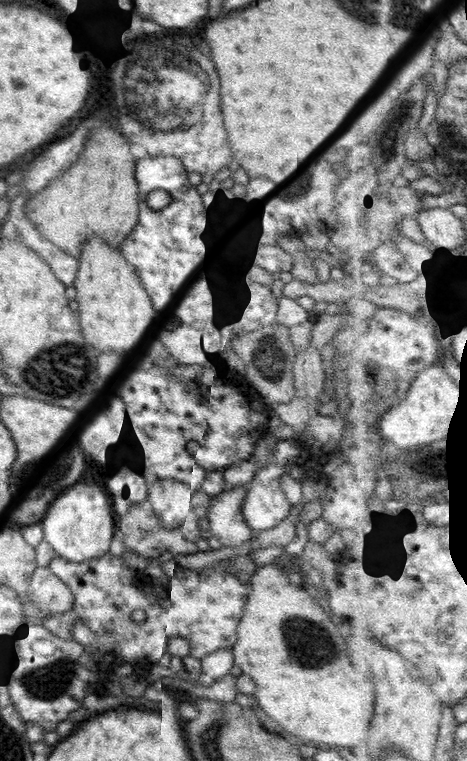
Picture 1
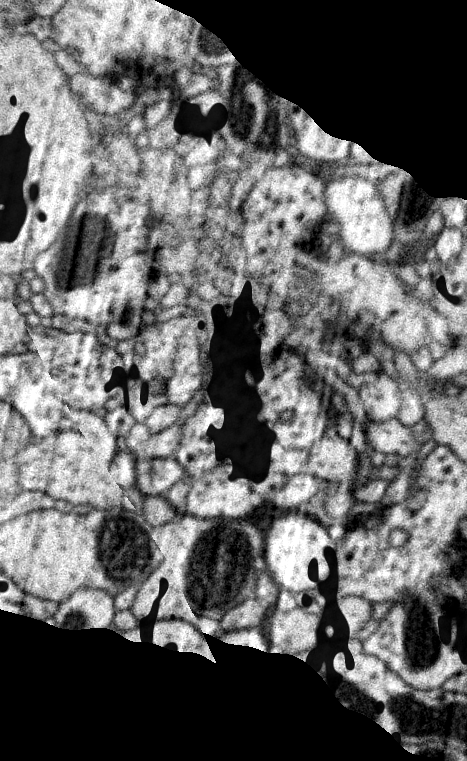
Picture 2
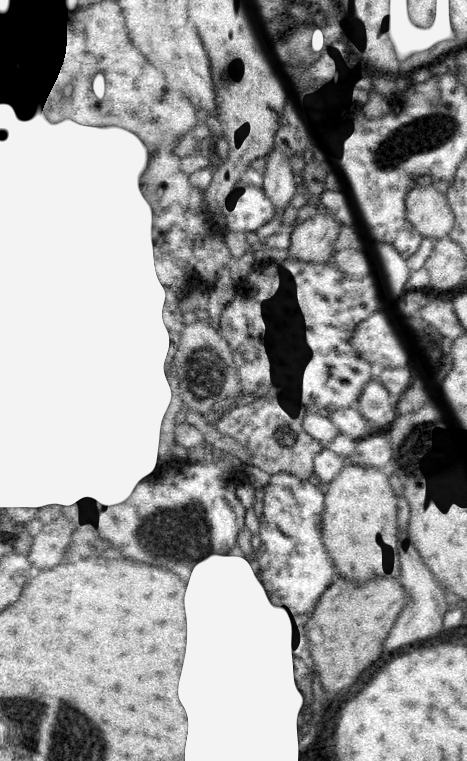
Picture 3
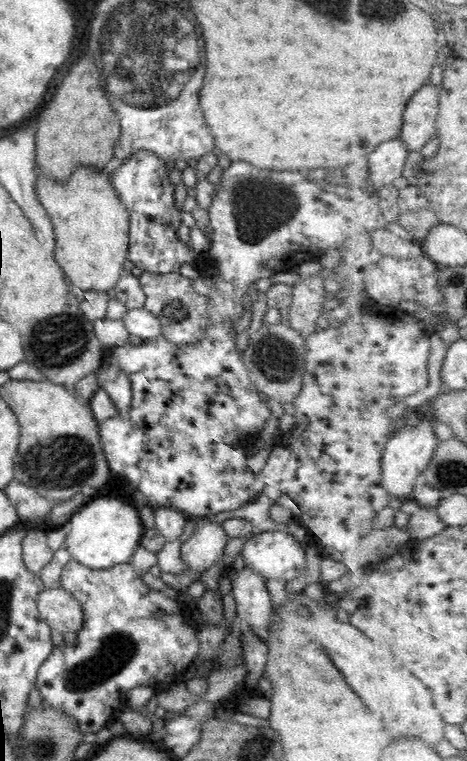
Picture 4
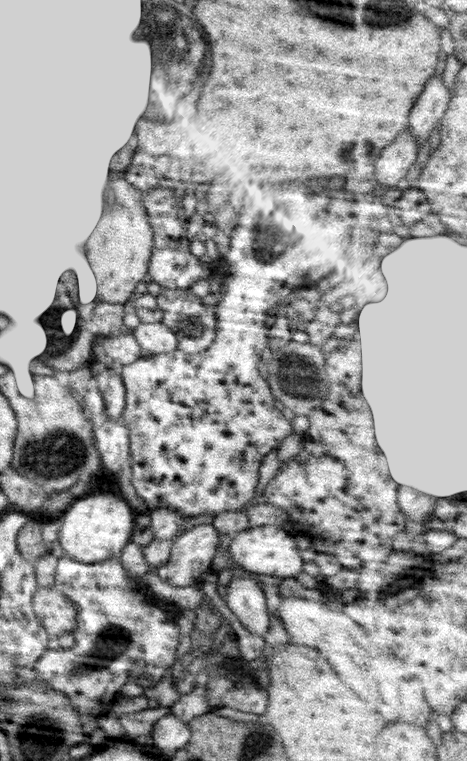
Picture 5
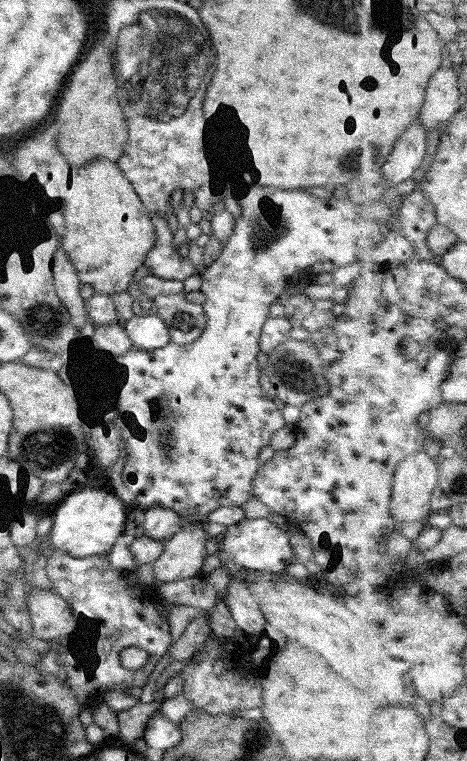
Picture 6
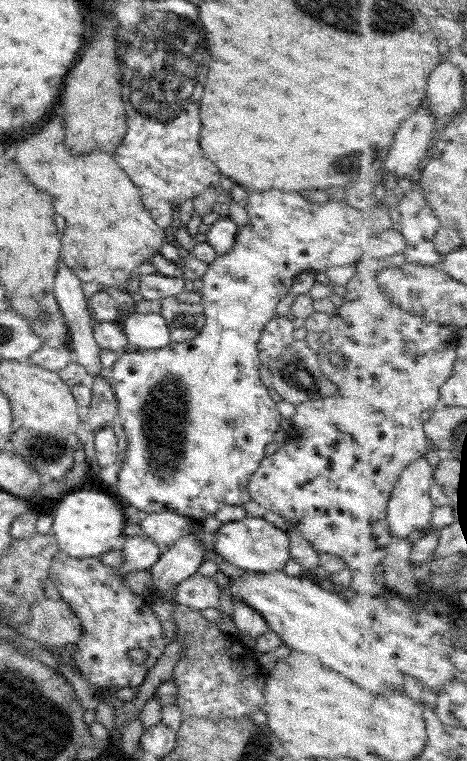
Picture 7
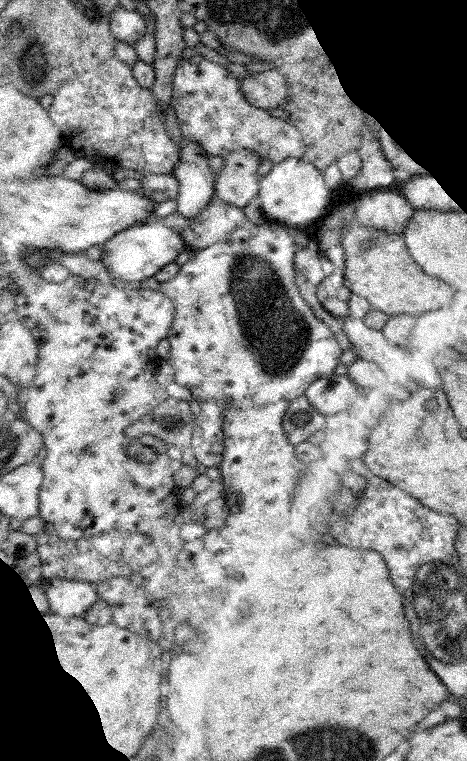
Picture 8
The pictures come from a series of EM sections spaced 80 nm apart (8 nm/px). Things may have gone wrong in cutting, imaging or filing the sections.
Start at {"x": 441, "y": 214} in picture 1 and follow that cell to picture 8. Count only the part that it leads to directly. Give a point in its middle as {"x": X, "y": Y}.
{"x": 66, "y": 599}

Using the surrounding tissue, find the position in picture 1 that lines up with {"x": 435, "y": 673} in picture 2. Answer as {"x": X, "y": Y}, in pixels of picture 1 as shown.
{"x": 33, "y": 703}

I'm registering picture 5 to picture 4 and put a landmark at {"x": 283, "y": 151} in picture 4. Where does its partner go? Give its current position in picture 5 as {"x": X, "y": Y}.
{"x": 288, "y": 157}

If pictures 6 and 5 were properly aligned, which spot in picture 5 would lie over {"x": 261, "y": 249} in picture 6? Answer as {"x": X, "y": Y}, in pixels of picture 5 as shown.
{"x": 268, "y": 254}

